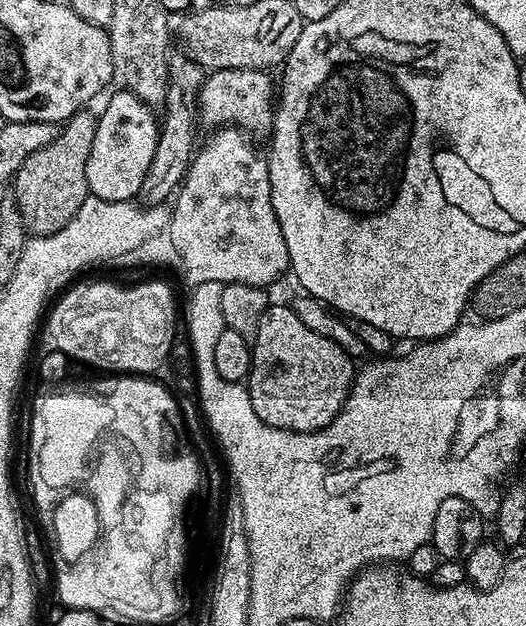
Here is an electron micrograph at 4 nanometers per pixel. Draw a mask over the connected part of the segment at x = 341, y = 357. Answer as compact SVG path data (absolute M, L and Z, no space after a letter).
M269 306L257 325L255 338L251 340L252 367L248 370L246 386L254 413L271 427L281 427L287 431L317 431L334 421L348 399L348 392L354 378L353 356L348 355L334 341L318 337L311 329L306 329L302 321L292 312L291 306Z

